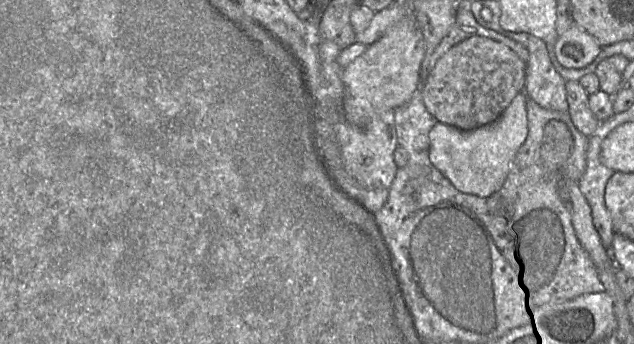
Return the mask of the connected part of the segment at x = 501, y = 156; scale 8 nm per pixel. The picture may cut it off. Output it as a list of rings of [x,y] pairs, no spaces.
[[[525,92],[518,93],[495,122],[474,130],[460,130],[438,122],[429,133],[431,164],[462,193],[488,197],[497,192],[528,135],[527,99]]]

